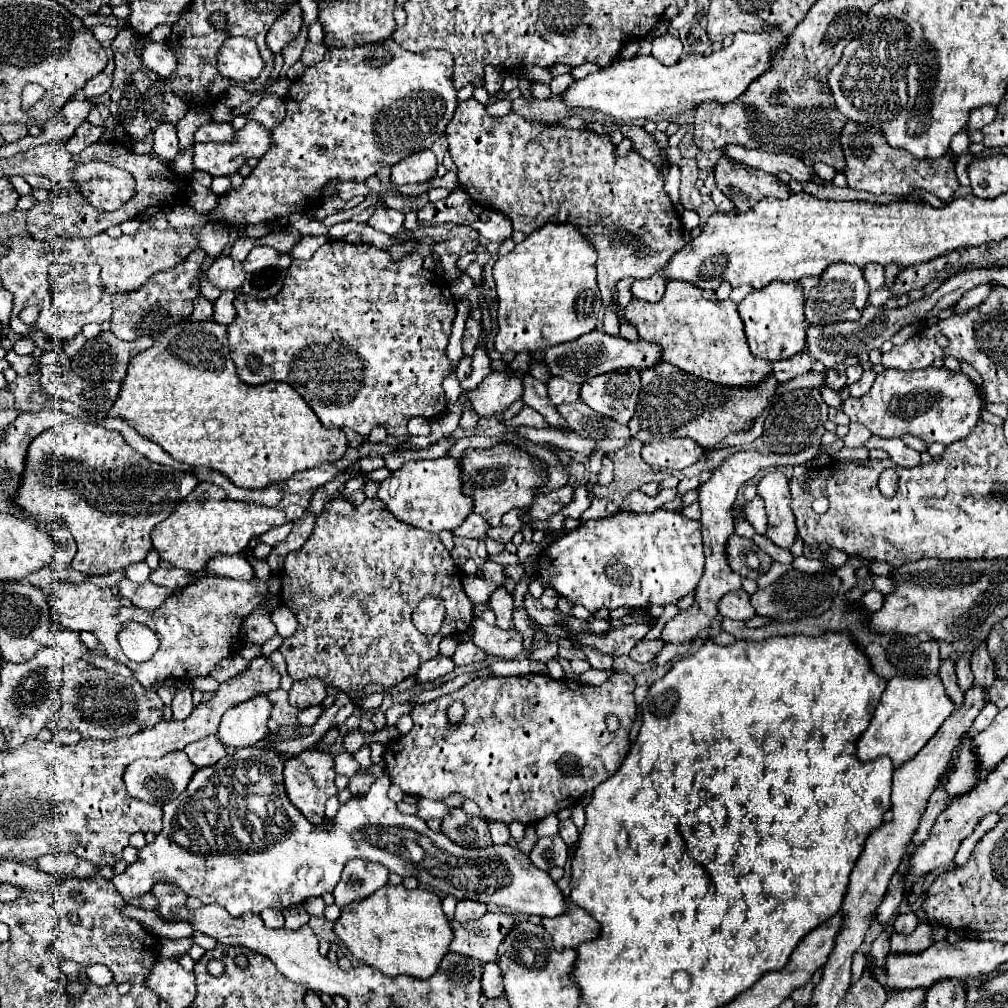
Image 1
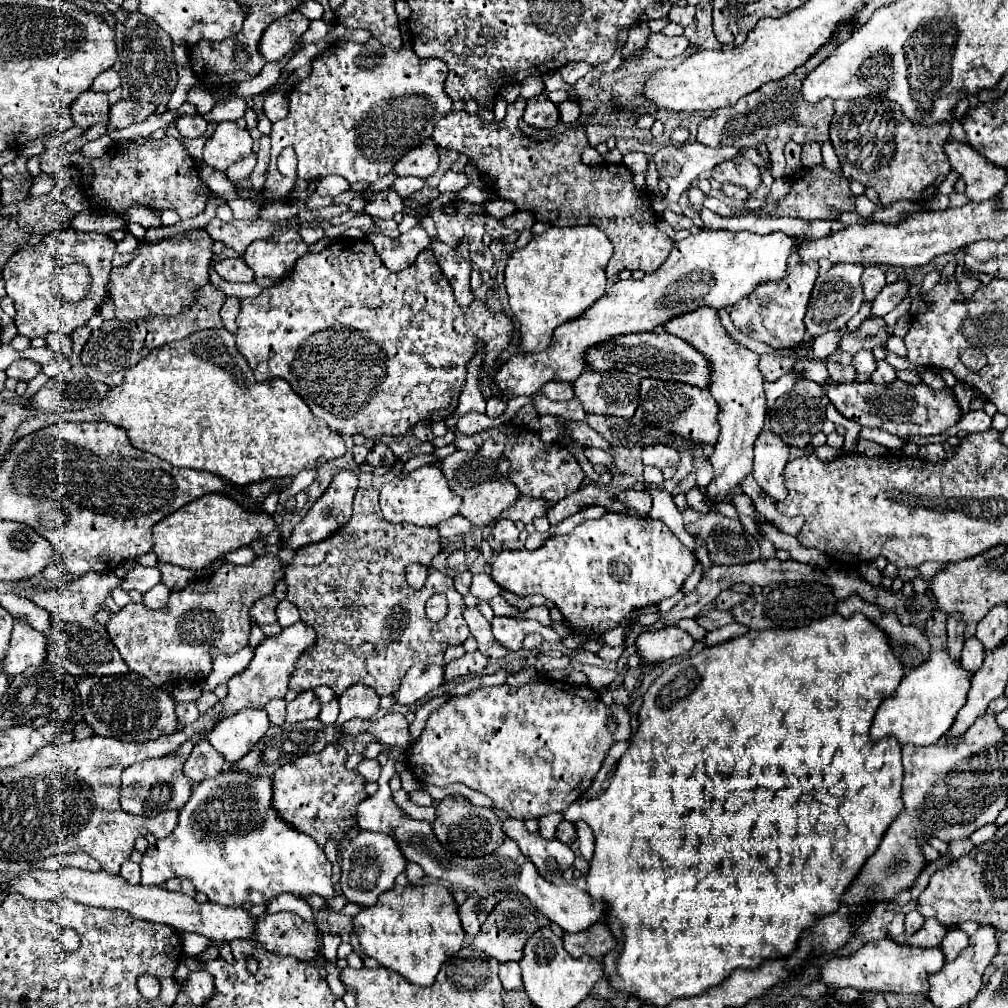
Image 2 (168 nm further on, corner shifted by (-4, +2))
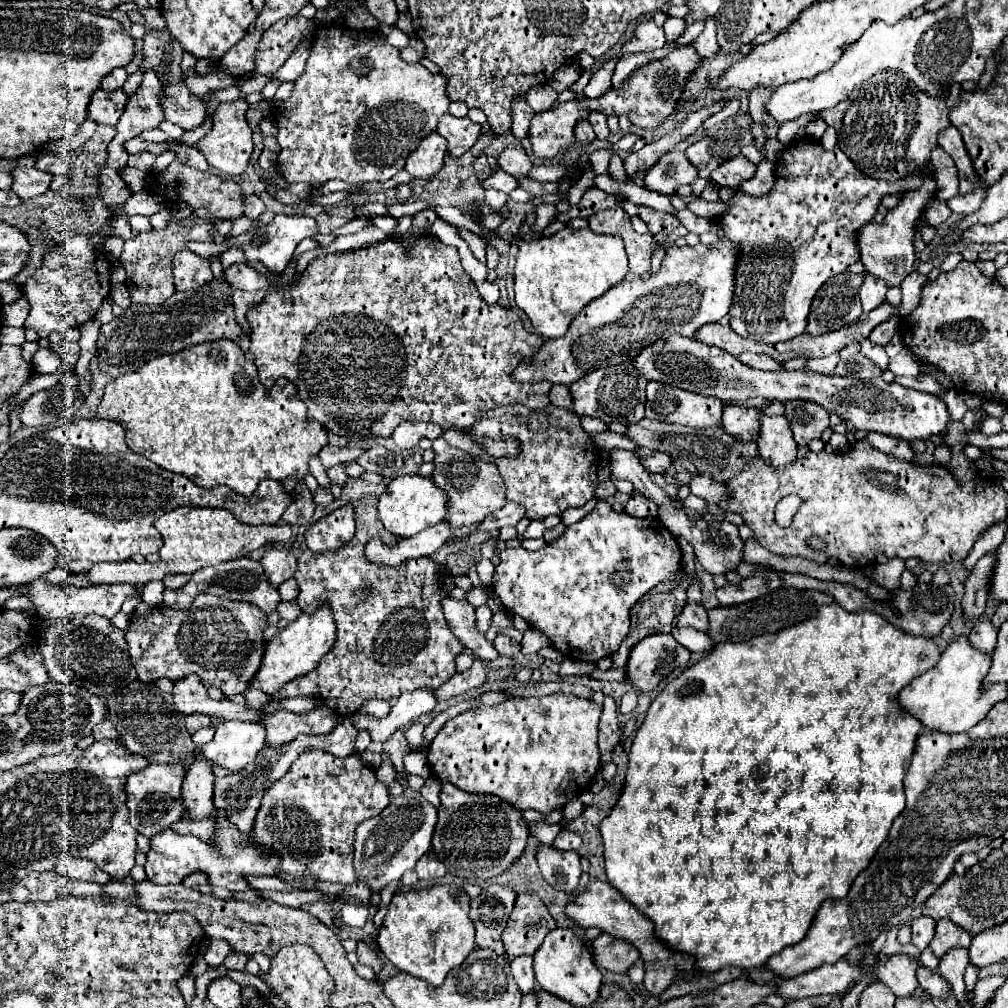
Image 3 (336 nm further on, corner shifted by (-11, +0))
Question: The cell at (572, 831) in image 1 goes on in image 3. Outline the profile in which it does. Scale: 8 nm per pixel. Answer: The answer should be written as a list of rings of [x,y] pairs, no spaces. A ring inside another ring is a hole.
[[[560,830],[560,834],[554,840],[554,846],[558,850],[580,850],[582,848],[582,836],[572,830]]]

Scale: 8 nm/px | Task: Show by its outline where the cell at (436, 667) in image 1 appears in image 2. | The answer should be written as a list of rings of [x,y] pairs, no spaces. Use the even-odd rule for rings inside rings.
[[[415,664],[409,668],[405,678],[401,680],[401,688],[397,690],[395,698],[403,706],[411,706],[419,700],[423,700],[429,692],[439,688],[443,684],[443,668],[441,666],[425,666]]]

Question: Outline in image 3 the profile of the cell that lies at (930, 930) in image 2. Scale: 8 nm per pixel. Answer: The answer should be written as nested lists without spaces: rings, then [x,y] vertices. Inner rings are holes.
[[[944,918],[944,920],[936,922],[936,934],[934,934],[934,938],[932,938],[932,942],[930,942],[928,948],[938,958],[942,958],[946,954],[946,950],[950,950],[952,946],[964,946],[964,948],[968,948],[970,940],[972,940],[972,936],[966,930],[962,930],[960,926],[956,926],[948,918]]]

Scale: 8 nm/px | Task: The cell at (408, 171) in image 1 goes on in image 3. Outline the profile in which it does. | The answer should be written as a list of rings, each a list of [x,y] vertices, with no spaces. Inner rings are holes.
[[[438,132],[428,134],[424,142],[408,156],[406,162],[406,172],[412,178],[424,178],[432,180],[444,166],[444,156],[446,156],[446,142]]]

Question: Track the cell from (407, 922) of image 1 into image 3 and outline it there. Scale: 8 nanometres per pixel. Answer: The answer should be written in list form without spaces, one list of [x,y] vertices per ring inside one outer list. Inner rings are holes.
[[[438,884],[428,890],[398,890],[378,930],[376,944],[398,970],[440,986],[448,970],[460,966],[476,948],[468,902],[466,892],[454,884]]]

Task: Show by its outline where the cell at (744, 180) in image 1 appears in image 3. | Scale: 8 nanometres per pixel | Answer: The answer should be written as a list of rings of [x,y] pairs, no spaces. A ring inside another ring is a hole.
[[[736,156],[724,164],[720,164],[710,180],[716,182],[718,186],[728,186],[728,188],[738,188],[740,182],[752,178],[756,174],[756,164],[752,164],[750,160],[746,160],[744,156]]]

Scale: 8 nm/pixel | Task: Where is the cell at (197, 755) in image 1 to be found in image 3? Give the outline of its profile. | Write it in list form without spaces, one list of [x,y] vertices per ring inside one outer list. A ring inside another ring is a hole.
[[[198,758],[182,786],[184,794],[184,808],[188,818],[210,818],[214,804],[212,804],[212,794],[214,794],[214,772],[212,772],[212,762],[208,758]]]

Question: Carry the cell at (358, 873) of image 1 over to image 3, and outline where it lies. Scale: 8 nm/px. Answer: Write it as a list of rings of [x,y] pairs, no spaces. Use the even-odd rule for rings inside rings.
[[[406,788],[400,796],[394,798],[394,802],[386,810],[382,810],[382,814],[364,820],[356,828],[354,862],[360,864],[364,860],[370,860],[374,854],[384,858],[384,864],[378,866],[378,872],[374,876],[362,876],[360,872],[358,882],[364,882],[372,892],[380,892],[390,882],[400,882],[402,874],[406,870],[412,870],[416,862],[430,850],[434,826],[436,826],[436,808],[426,798],[422,798],[420,792]]]

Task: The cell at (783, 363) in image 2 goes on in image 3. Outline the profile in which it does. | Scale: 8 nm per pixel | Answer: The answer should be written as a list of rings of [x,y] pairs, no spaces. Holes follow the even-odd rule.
[[[744,352],[738,356],[740,362],[744,362],[746,366],[758,368],[758,370],[782,370],[782,364],[776,362],[774,358],[768,358],[766,354],[754,354],[754,352]]]

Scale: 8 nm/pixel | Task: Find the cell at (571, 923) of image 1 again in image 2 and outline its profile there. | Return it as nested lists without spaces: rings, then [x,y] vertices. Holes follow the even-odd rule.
[[[599,922],[577,934],[565,932],[563,946],[575,958],[581,958],[583,954],[587,954],[587,956],[601,960],[609,950],[613,950],[617,946],[617,938],[613,936],[613,932],[609,930],[607,924]]]

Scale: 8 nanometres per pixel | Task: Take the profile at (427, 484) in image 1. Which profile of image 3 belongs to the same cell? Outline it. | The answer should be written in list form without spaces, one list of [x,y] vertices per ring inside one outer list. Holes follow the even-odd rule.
[[[406,474],[398,476],[386,486],[382,496],[378,498],[378,516],[388,528],[388,532],[404,538],[442,522],[448,514],[448,504],[448,494],[440,486],[436,486],[432,478],[420,474]]]

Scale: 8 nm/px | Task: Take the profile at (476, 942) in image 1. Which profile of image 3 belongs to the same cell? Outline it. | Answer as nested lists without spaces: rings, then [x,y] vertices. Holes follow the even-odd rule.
[[[518,894],[510,920],[502,932],[506,960],[514,960],[522,954],[534,954],[544,936],[554,928],[554,918],[536,894]]]

